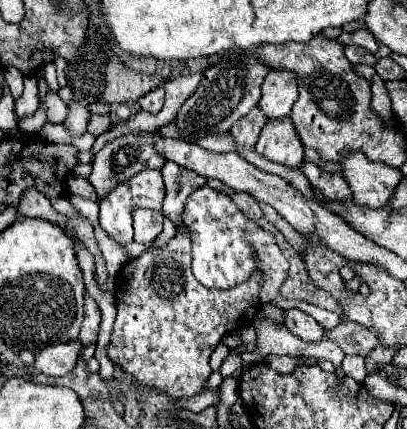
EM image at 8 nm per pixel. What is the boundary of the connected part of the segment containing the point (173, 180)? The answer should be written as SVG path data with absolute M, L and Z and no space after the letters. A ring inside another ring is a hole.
M168 163L162 169L162 177L166 183L166 199L164 199L162 213L174 219L178 225L182 223L182 211L186 199L192 195L192 191L206 185L206 177L196 175L194 171L188 171L184 167L178 167L176 163Z

